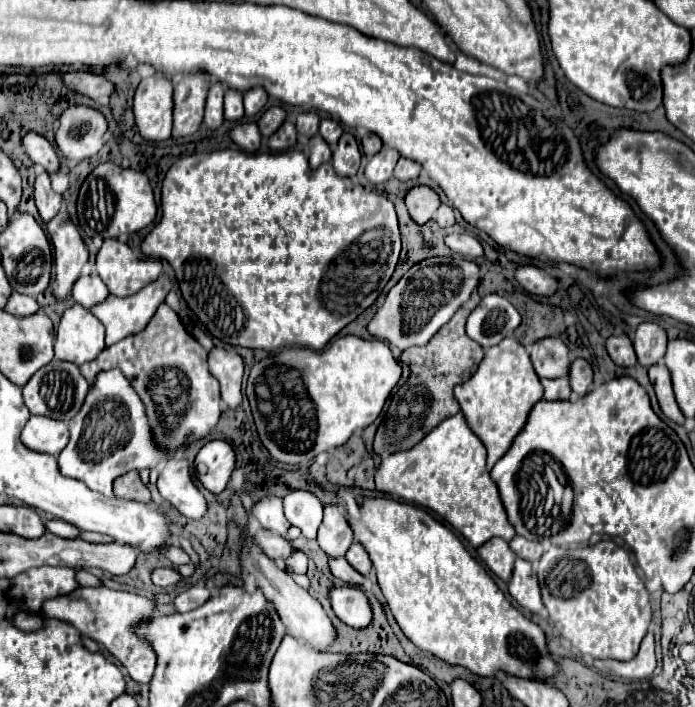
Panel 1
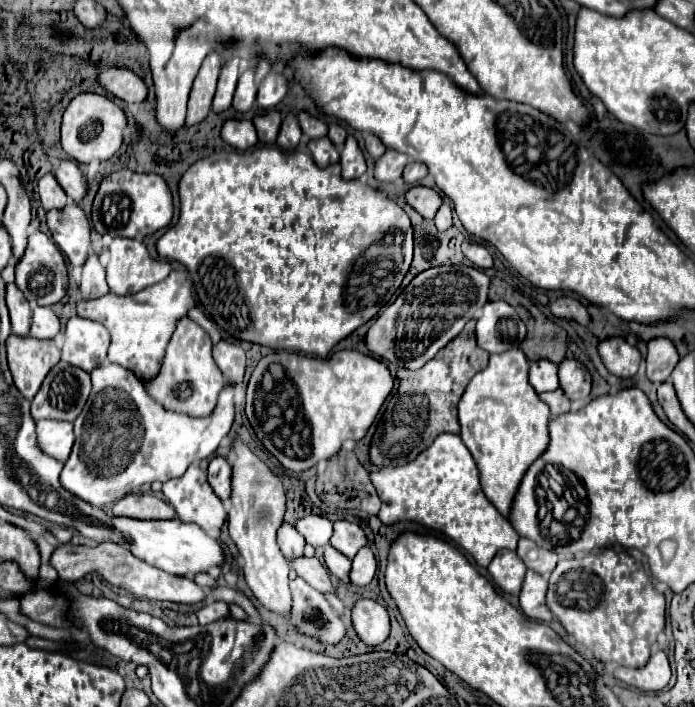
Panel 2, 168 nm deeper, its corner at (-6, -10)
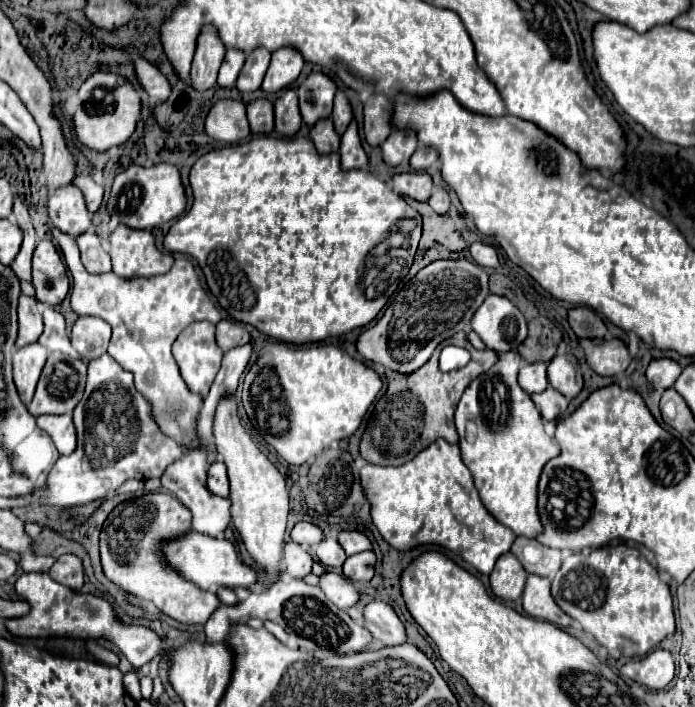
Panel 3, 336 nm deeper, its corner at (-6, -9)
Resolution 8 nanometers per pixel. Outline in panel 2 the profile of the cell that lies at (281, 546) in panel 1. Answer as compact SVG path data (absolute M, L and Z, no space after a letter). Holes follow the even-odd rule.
M305 556L293 558L291 568L297 572L297 576L307 580L315 590L319 590L319 592L335 592L329 570L325 570L317 558L305 558Z

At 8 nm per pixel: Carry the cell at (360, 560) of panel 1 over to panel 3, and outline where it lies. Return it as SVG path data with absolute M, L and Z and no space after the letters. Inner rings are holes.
M367 551L367 553L357 553L353 557L347 557L343 563L343 575L349 581L359 581L359 583L367 583L373 577L373 569L375 569L375 553Z

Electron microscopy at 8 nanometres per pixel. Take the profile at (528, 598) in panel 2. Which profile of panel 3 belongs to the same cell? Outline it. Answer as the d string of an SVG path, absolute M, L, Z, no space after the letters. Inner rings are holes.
M529 575L523 591L523 609L527 615L555 623L559 627L569 627L573 619L561 611L551 597L551 581L545 577Z

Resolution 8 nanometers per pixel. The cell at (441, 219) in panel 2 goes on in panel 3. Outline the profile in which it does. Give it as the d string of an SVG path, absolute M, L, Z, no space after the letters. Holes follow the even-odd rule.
M435 189L427 203L433 207L433 211L437 211L437 213L443 215L449 209L449 205L451 205L451 199L449 199L447 189Z

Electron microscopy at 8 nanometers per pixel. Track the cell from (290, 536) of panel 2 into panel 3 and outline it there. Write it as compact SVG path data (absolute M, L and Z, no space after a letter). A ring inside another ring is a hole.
M285 543L283 561L287 567L287 575L291 575L293 579L303 579L305 575L311 573L313 557L307 551L303 551L301 545L297 543Z

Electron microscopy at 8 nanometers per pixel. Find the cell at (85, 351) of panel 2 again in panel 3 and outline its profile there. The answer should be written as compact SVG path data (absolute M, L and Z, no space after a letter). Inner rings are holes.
M79 317L71 329L71 343L87 361L107 353L109 339L111 327L99 317Z

